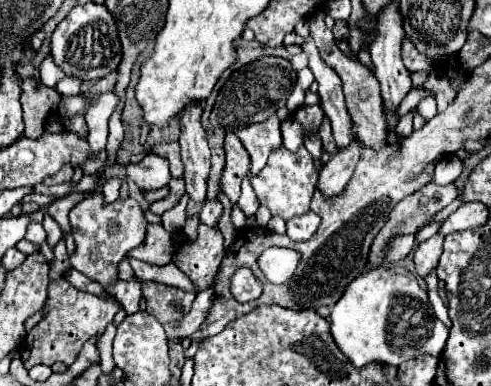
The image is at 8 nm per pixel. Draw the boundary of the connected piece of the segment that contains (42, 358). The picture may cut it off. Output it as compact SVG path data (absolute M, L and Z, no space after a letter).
M64 277L48 285L48 299L44 307L46 307L44 319L22 341L20 357L26 369L34 365L52 365L56 361L62 361L64 365L72 365L82 345L90 337L104 333L108 323L120 311L120 303L114 301L112 297L98 297L94 293L82 293L74 289Z

